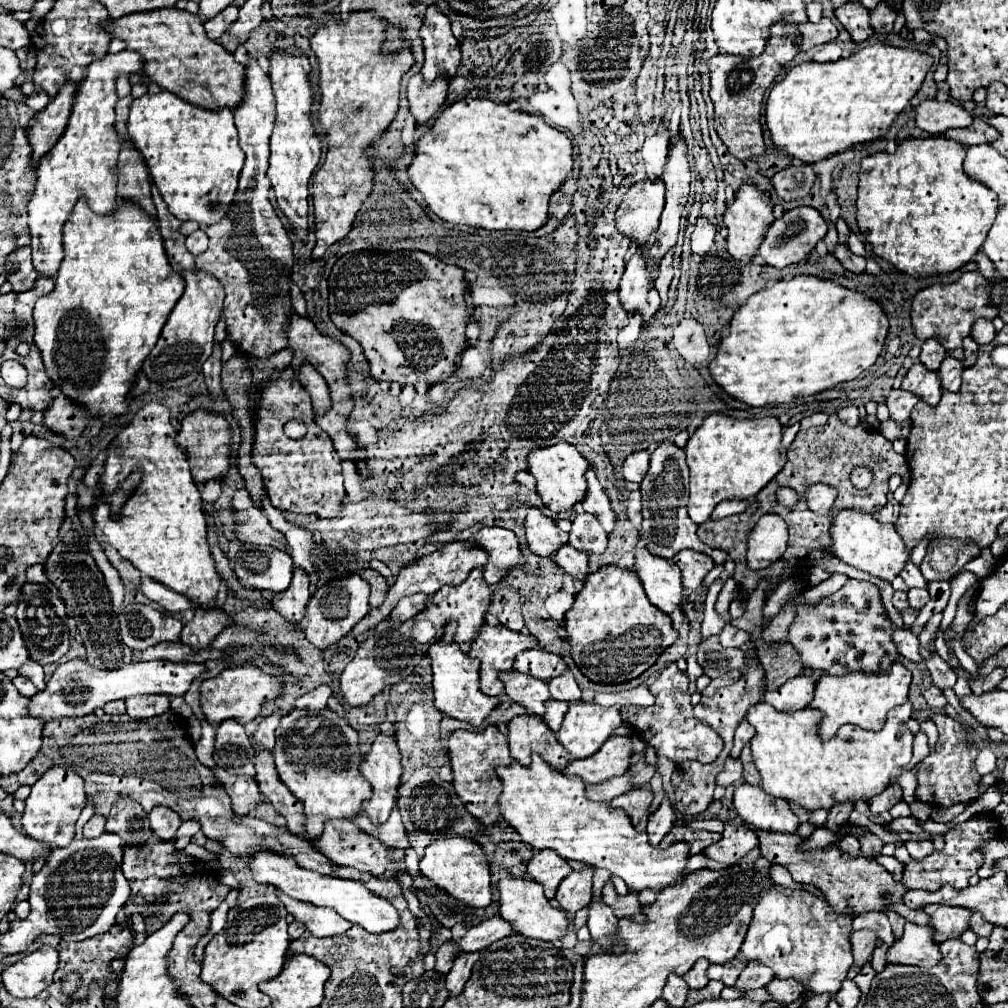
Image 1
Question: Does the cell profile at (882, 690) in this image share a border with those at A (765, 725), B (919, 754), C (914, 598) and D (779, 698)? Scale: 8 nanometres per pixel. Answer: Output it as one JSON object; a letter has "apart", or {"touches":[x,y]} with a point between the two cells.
{"A":{"touches":[850,723]},"B":"apart","C":"apart","D":{"touches":[813,694]}}

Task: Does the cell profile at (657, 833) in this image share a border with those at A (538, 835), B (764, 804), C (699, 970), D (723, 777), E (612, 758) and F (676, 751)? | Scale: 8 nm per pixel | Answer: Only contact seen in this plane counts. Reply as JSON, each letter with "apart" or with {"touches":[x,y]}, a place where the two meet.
{"A":{"touches":[650,841]},"B":"apart","C":"apart","D":"apart","E":"apart","F":"apart"}

